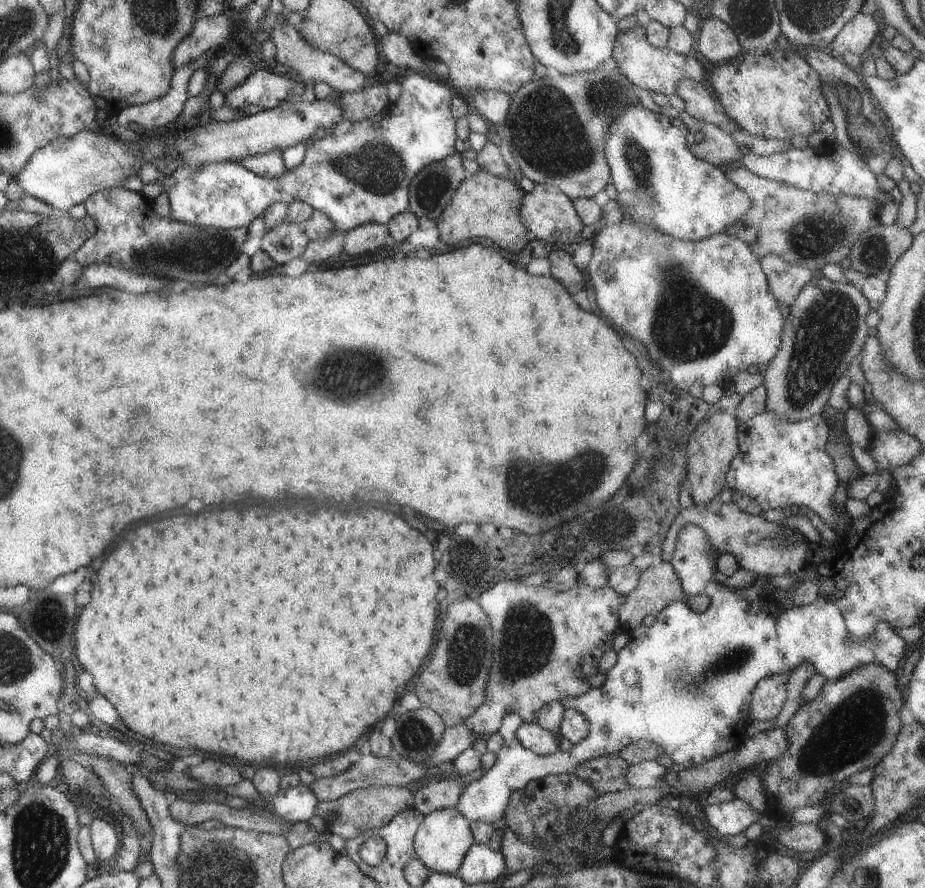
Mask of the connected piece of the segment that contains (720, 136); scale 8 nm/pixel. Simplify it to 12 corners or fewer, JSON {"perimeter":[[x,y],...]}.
{"perimeter":[[677,116],[703,141],[687,145],[691,156],[719,166],[741,161],[729,133],[697,120]]}

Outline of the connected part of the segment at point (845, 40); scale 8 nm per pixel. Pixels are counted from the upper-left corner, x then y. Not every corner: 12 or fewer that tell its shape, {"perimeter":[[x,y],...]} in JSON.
{"perimeter":[[859,12],[826,50],[863,58],[876,34],[875,16]]}

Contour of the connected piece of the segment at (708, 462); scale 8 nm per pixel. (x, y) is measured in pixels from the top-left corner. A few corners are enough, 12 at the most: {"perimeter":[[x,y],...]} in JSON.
{"perimeter":[[732,411],[700,421],[684,476],[695,506],[724,488],[737,454]]}

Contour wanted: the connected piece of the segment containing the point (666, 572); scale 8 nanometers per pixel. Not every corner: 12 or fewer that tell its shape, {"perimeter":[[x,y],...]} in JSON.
{"perimeter":[[669,561],[639,573],[616,615],[629,632],[682,596]]}

